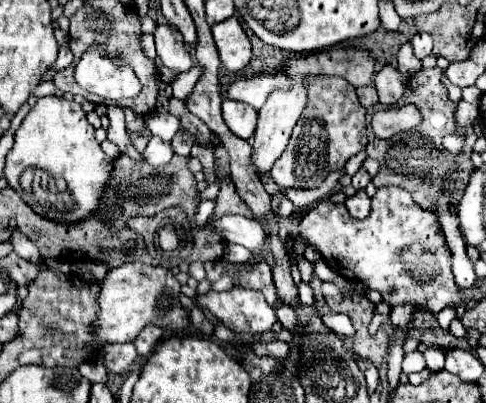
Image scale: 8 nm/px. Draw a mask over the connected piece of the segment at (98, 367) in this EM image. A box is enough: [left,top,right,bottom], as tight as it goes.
[80,362,108,384]

